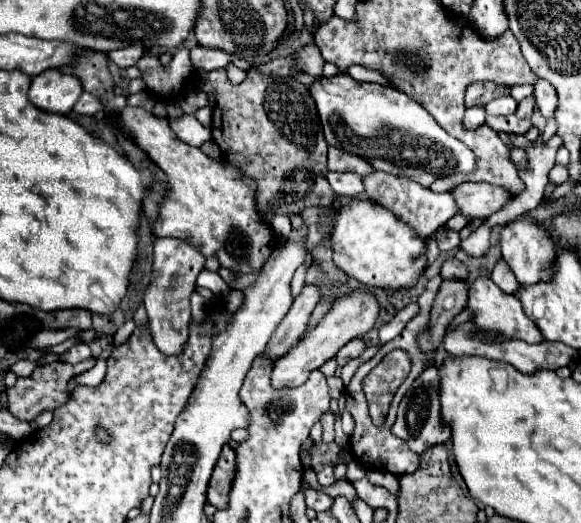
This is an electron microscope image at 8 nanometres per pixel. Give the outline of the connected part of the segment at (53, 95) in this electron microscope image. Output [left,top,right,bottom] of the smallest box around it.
[27,70,83,114]

